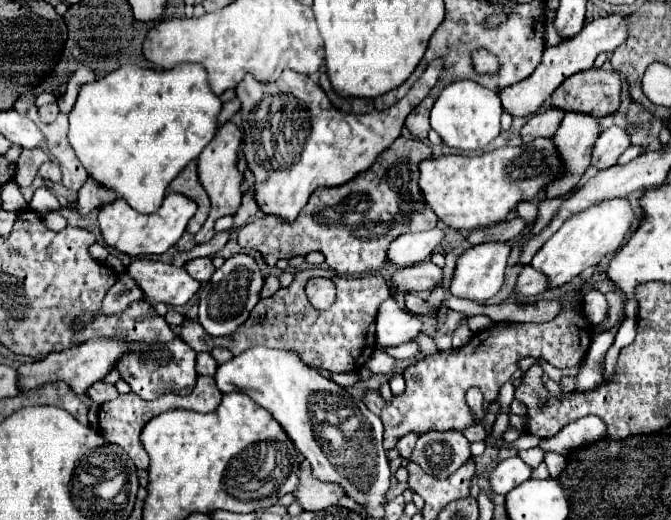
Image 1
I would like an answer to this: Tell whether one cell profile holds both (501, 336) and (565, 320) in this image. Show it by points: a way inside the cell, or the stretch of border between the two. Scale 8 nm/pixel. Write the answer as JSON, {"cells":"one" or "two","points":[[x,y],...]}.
{"cells":"one","points":[[515,328],[561,331]]}

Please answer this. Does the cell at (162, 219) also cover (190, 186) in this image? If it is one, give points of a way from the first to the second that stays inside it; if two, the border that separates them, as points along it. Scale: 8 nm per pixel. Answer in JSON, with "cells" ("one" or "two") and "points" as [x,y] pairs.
{"cells":"two","points":[[168,191],[175,191],[176,193],[186,195],[186,197],[193,199],[197,203],[196,214],[190,219],[186,231]]}

